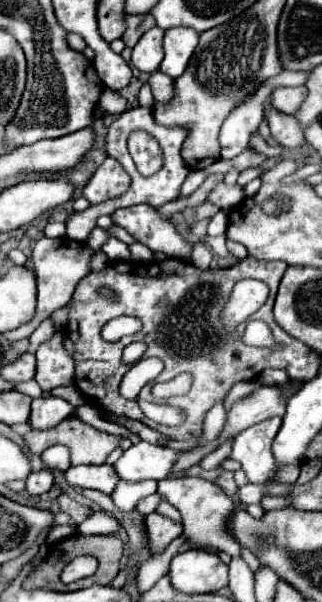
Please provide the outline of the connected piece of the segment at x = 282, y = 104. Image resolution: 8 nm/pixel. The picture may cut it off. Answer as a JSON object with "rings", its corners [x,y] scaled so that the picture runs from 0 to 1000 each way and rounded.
{"rings":[[[919,143],[919,146],[863,146],[845,156],[845,176],[863,179],[863,186],[888,186],[901,193],[913,193],[938,173],[938,166],[950,163],[950,146],[944,143]]]}

